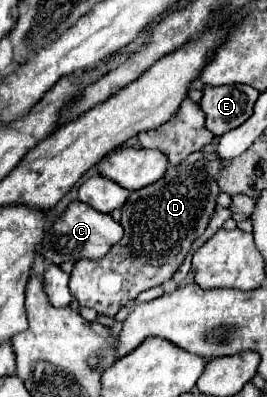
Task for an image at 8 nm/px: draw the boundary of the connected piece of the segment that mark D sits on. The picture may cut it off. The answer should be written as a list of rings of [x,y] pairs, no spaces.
[[[208,156],[194,164],[182,162],[178,166],[168,168],[166,176],[160,178],[158,182],[130,192],[126,204],[122,206],[124,238],[110,250],[110,254],[106,254],[100,260],[86,260],[86,258],[78,260],[74,266],[74,272],[70,274],[70,292],[80,302],[80,306],[94,308],[102,316],[116,316],[116,312],[124,304],[132,302],[142,290],[160,286],[166,280],[170,280],[174,276],[174,272],[180,268],[180,264],[184,262],[192,242],[198,236],[202,236],[202,232],[206,230],[210,216],[216,208],[216,198],[220,194],[218,174],[222,174],[222,170],[228,164],[230,162],[218,162],[218,158],[214,158],[214,156]]]

